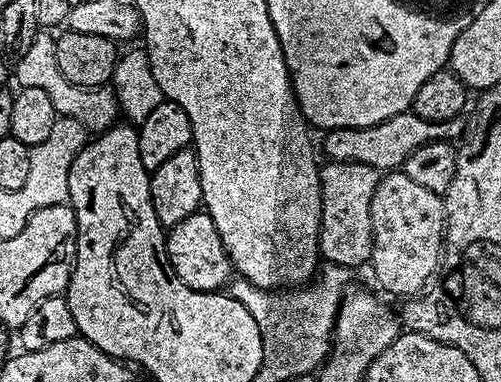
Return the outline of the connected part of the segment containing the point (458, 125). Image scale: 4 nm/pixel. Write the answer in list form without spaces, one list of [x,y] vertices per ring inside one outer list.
[[[407,110],[372,126],[332,128],[325,133],[327,157],[340,162],[360,162],[364,166],[372,166],[379,170],[398,170],[408,158],[408,154],[412,154],[412,150],[416,150],[416,146],[424,146],[424,142],[457,141],[464,132],[462,123],[461,119],[445,120],[439,124],[428,122],[416,115],[413,110]]]

